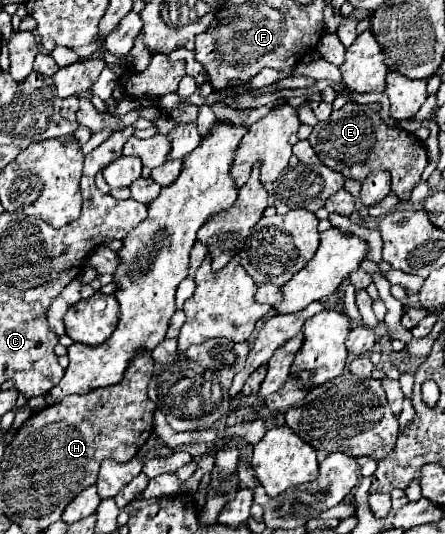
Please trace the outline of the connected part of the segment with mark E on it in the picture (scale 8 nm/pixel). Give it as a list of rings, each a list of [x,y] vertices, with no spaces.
[[[346,103],[326,121],[320,121],[310,133],[308,141],[314,147],[320,163],[324,163],[328,169],[342,173],[350,181],[364,181],[372,169],[386,169],[392,175],[392,191],[400,199],[410,199],[412,189],[416,187],[422,177],[422,171],[428,165],[426,147],[416,135],[400,127],[384,125],[378,115],[378,109],[378,103],[372,105],[372,111],[370,105]]]

